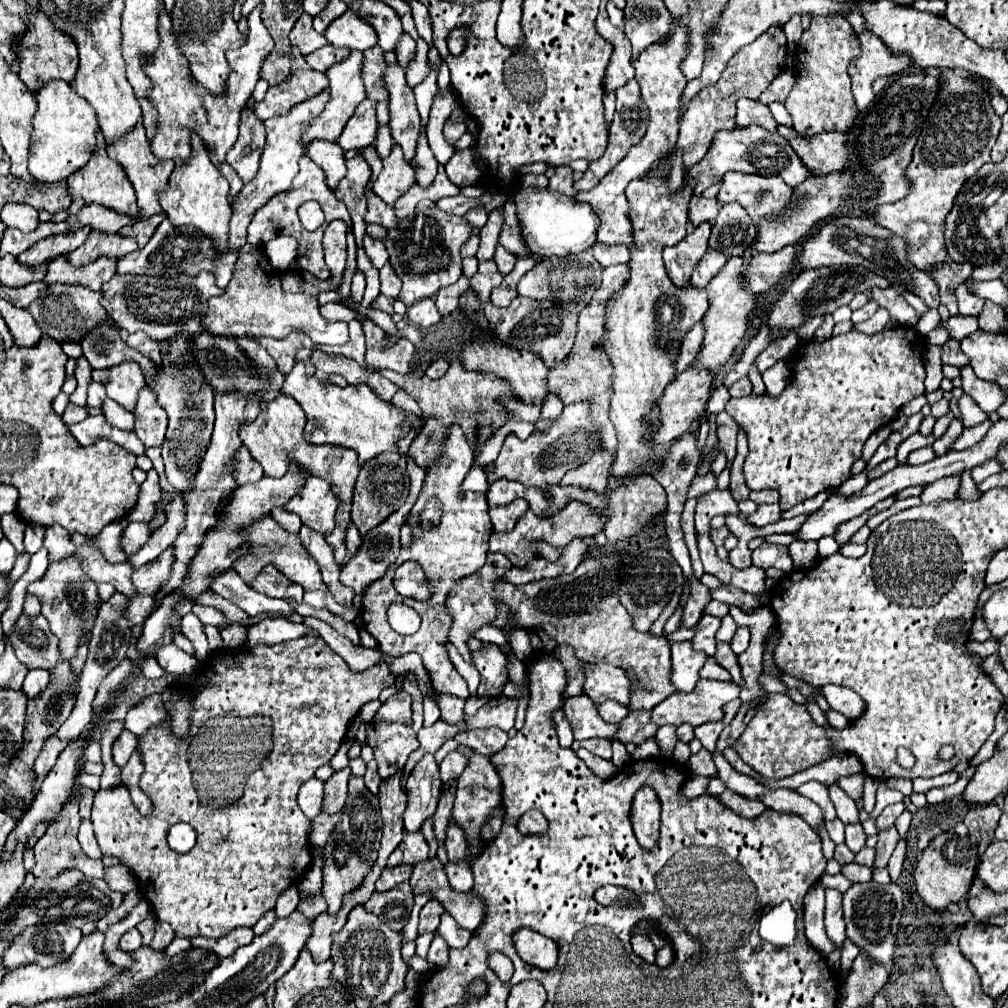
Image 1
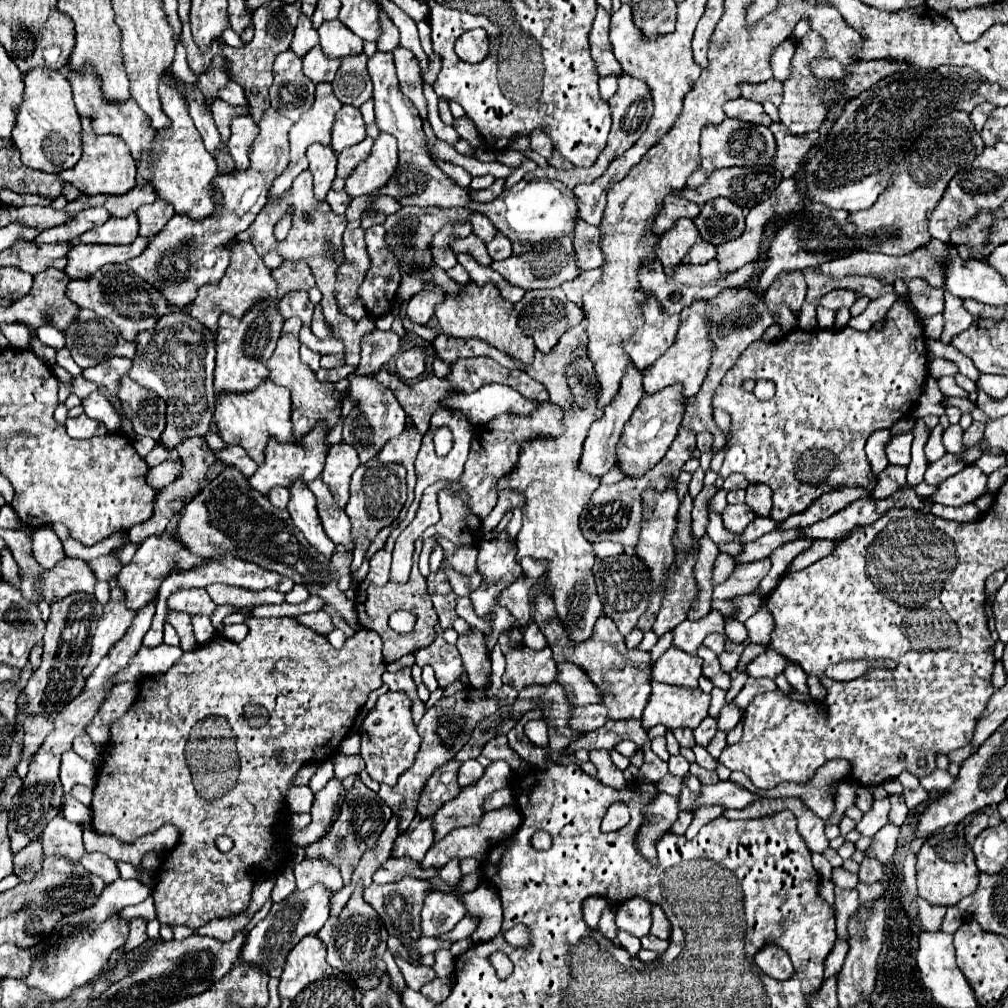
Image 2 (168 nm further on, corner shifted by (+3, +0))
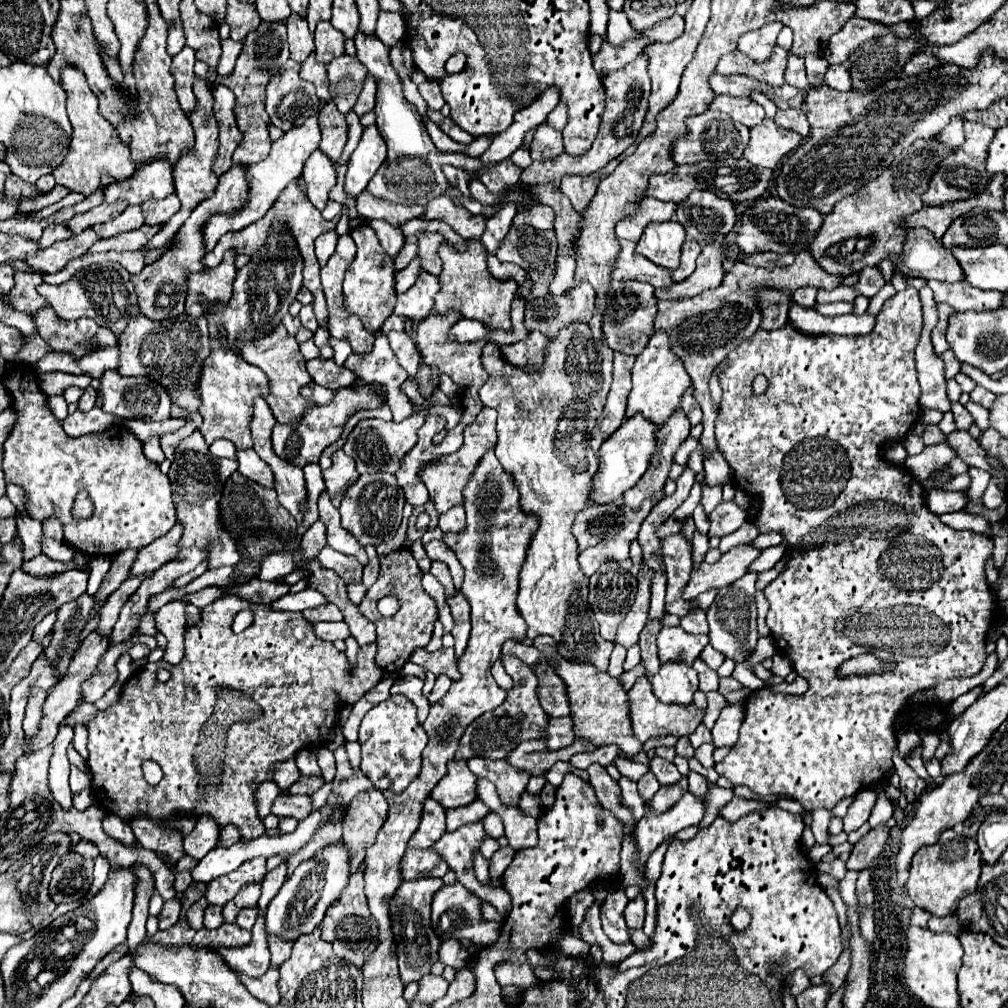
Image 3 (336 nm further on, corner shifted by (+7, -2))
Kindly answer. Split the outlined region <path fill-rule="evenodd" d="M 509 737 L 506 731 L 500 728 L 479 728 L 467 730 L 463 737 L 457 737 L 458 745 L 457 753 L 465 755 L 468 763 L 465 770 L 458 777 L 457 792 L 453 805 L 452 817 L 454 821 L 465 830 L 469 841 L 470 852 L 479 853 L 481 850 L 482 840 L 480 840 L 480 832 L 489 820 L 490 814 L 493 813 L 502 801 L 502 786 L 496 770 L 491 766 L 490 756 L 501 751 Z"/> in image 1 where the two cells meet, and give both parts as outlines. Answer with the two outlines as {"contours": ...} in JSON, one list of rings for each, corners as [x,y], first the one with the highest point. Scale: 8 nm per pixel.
{"contours":[[[[491,727],[467,730],[463,737],[457,737],[456,740],[460,744],[468,745],[471,749],[478,751],[478,753],[490,757],[501,751],[507,745],[506,743],[509,739],[506,731]]],[[[458,745],[457,753],[465,755],[468,763],[465,770],[458,777],[457,792],[453,805],[452,817],[454,821],[465,830],[469,841],[470,852],[479,853],[481,850],[482,840],[480,840],[480,832],[489,820],[490,814],[493,813],[502,801],[502,786],[496,770],[491,766],[490,757],[487,757],[475,749],[471,749],[468,745]]]]}

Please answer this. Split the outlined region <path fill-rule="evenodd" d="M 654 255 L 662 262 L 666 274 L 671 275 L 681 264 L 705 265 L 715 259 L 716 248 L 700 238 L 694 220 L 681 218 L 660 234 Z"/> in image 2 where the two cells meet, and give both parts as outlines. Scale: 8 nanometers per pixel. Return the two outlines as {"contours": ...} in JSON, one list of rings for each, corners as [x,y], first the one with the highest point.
{"contours":[[[[688,218],[676,220],[671,229],[660,234],[654,255],[662,262],[666,274],[673,274],[674,269],[681,265],[682,259],[699,238],[694,220]]],[[[699,238],[699,241],[696,241],[690,251],[686,253],[681,264],[705,265],[711,259],[715,259],[715,256],[715,246],[709,243],[709,241],[704,241],[702,238]]]]}

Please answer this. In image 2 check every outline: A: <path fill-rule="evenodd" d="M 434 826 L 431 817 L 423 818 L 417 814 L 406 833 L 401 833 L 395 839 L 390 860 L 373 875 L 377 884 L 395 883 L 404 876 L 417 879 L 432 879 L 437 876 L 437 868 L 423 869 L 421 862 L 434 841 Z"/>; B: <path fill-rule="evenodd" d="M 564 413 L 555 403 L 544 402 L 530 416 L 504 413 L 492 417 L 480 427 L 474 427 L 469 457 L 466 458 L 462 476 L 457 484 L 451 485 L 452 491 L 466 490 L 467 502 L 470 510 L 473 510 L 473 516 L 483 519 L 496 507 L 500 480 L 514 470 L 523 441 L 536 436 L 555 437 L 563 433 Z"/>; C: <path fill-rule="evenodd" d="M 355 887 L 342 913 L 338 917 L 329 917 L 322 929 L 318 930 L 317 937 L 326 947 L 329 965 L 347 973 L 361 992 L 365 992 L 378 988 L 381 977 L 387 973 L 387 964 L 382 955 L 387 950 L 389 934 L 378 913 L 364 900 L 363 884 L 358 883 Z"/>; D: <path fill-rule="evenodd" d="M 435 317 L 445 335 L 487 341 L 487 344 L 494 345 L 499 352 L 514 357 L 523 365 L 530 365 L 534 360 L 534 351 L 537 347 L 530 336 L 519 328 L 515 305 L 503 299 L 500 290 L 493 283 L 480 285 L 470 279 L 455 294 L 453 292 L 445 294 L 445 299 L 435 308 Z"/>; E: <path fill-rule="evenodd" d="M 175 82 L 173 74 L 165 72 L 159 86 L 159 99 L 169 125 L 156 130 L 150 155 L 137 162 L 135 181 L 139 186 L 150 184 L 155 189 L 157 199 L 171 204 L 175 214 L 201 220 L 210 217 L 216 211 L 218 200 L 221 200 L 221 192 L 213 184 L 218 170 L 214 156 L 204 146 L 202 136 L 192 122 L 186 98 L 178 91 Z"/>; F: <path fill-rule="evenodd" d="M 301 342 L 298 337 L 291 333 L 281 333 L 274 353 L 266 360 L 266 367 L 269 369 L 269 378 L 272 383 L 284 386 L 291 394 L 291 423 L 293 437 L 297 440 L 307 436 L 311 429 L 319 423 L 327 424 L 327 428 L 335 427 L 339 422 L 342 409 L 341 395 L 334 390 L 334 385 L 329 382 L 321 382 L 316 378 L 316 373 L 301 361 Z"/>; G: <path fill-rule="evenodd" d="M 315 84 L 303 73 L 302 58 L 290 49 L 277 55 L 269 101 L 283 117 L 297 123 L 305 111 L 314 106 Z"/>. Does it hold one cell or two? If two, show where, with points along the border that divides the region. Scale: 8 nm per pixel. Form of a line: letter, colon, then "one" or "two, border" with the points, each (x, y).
A: two, border (391, 856), (409, 856), (420, 862)
B: one
C: one
D: one
E: one
F: one
G: one

